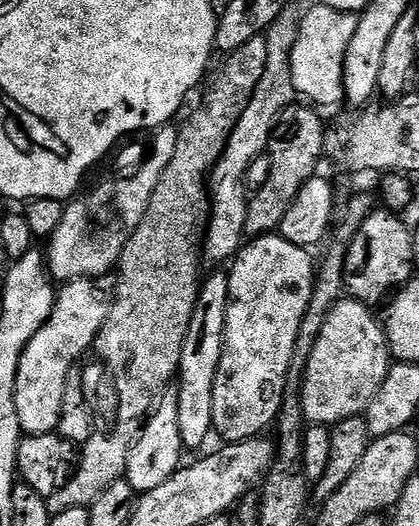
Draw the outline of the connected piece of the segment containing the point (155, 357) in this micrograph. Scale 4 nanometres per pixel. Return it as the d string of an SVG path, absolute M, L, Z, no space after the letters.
M256 35L251 41L247 41L247 45L239 45L239 49L228 52L226 59L229 60L222 65L221 72L214 77L213 84L205 95L205 104L185 124L180 124L175 157L171 157L171 165L163 169L163 177L159 177L159 185L155 185L155 193L151 193L151 201L147 205L143 221L139 221L121 250L119 266L115 271L117 296L112 296L109 316L103 329L97 334L95 351L101 354L102 361L109 366L109 371L113 374L112 386L124 399L124 410L121 410L120 416L122 426L133 425L134 420L143 413L149 415L170 384L178 378L183 341L187 341L187 329L191 329L191 313L195 313L203 282L199 236L202 234L203 224L208 220L211 206L207 176L219 161L223 149L227 149L227 141L235 125L239 125L239 117L243 117L243 109L247 109L255 93L255 85L259 85L267 69L267 41L264 35Z

